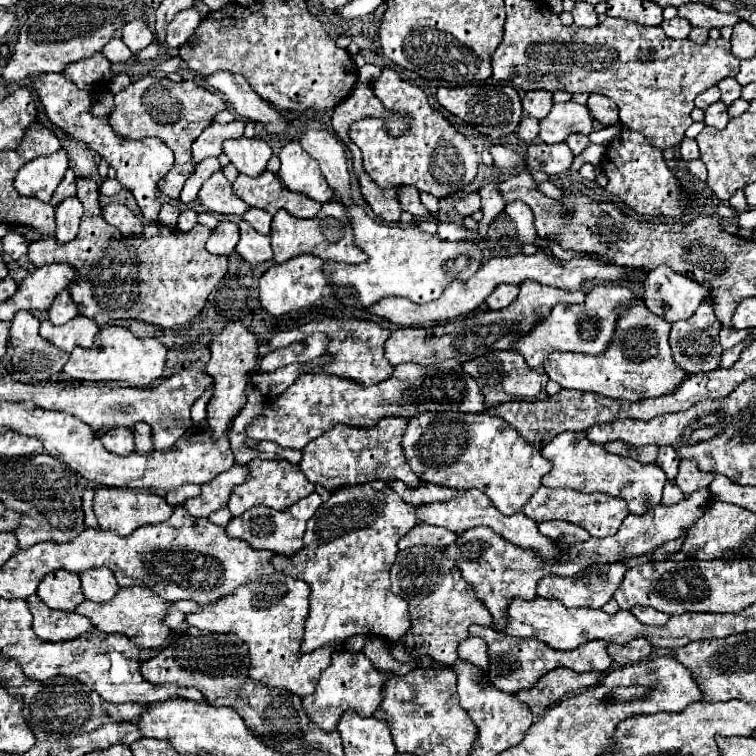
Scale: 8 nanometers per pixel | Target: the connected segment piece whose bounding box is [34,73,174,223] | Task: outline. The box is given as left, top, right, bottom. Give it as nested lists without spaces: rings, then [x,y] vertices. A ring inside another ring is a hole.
[[[48,73],[48,75],[42,75],[40,79],[34,81],[34,93],[42,101],[42,105],[46,105],[46,115],[50,117],[50,121],[56,127],[64,129],[68,135],[88,143],[102,157],[106,157],[108,163],[118,171],[118,181],[124,187],[128,187],[132,191],[132,195],[136,197],[144,221],[154,223],[154,221],[158,221],[160,205],[162,205],[160,201],[156,201],[156,183],[170,171],[170,167],[174,163],[174,155],[162,141],[156,141],[156,139],[126,141],[112,131],[108,119],[92,117],[90,115],[92,97],[100,91],[106,91],[106,89],[108,89],[108,83],[100,83],[96,87],[82,91],[72,81],[68,81],[66,77],[60,77],[58,73]]]

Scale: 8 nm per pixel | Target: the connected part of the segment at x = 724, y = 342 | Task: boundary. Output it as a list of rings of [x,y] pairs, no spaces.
[[[722,327],[722,329],[720,329],[720,345],[722,345],[724,349],[734,347],[736,343],[746,341],[746,339],[748,339],[748,335],[750,335],[750,331],[748,331],[748,329],[736,331],[736,329],[730,329],[730,327]]]

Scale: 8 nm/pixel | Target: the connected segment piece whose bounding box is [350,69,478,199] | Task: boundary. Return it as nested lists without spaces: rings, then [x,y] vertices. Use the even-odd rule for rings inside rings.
[[[384,69],[380,79],[372,85],[372,91],[388,111],[408,119],[408,129],[400,137],[390,137],[382,119],[362,119],[350,127],[350,139],[364,155],[364,169],[380,189],[412,185],[418,191],[442,199],[476,179],[478,155],[472,141],[430,107],[420,87],[402,81],[396,71]]]

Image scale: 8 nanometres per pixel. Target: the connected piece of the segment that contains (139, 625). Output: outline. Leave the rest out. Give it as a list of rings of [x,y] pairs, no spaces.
[[[128,587],[128,589],[120,589],[118,595],[108,603],[84,601],[78,605],[76,613],[88,617],[92,625],[104,633],[122,633],[128,639],[132,639],[140,649],[154,649],[154,647],[162,647],[172,633],[170,627],[164,623],[168,609],[170,609],[170,601],[162,599],[160,595],[154,595],[154,591],[150,591],[148,587]]]

